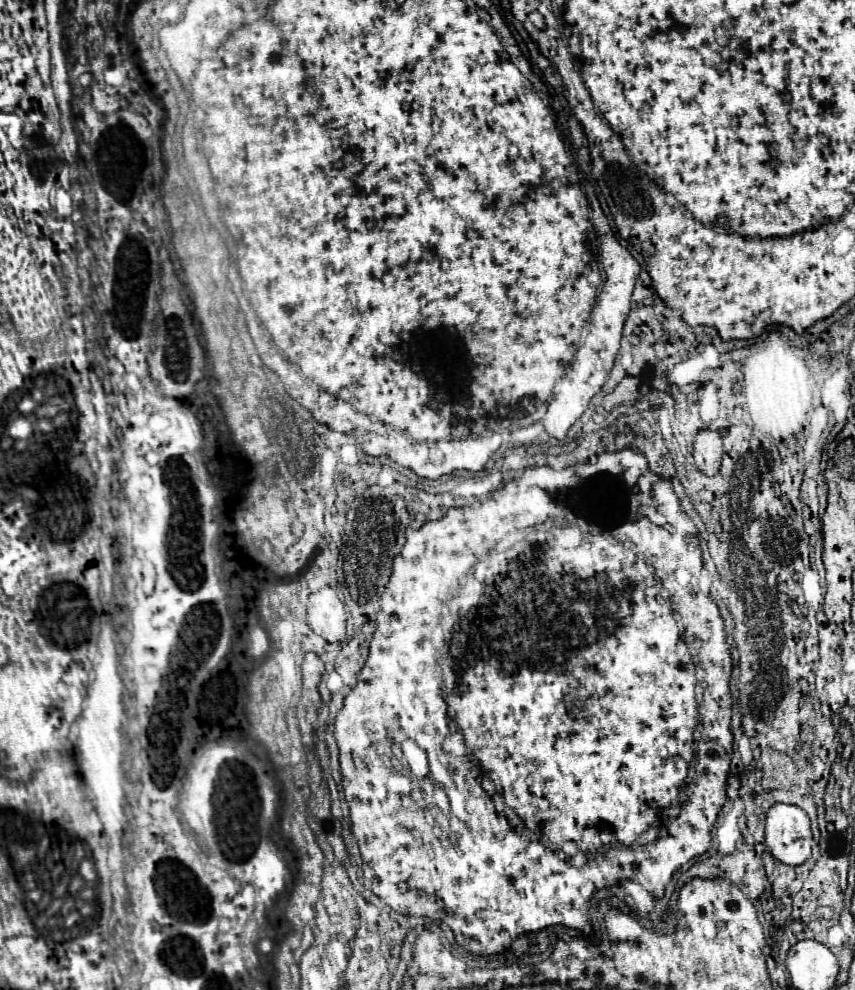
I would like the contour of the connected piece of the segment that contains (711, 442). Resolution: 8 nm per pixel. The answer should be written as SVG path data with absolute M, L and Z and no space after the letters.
M702 430L696 436L694 442L694 466L706 474L706 476L716 476L720 470L720 460L722 460L722 438L718 432Z

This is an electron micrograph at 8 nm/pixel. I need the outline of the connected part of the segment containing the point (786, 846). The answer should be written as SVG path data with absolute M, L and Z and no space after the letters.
M774 804L766 814L766 844L782 864L798 866L806 862L812 848L806 812L792 804Z

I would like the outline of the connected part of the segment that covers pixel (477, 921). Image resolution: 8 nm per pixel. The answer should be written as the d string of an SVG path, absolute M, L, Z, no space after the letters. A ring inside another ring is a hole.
M626 448L626 450L622 450L622 452L604 452L604 454L600 454L596 464L576 464L576 466L570 466L570 468L564 468L564 470L552 470L552 468L548 468L548 466L542 466L542 468L526 468L526 472L524 472L524 476L522 476L522 478L508 482L502 490L496 490L496 492L494 492L486 502L482 502L482 504L478 504L478 506L472 506L472 508L450 508L450 510L448 510L448 514L446 514L444 518L434 520L434 522L426 522L420 530L408 530L408 544L404 546L402 556L394 560L390 582L388 582L388 586L386 586L386 590L384 590L384 594L382 594L382 600L380 600L380 614L378 614L378 620L376 620L376 632L374 632L374 638L372 638L372 642L370 642L370 654L368 654L368 660L366 660L364 668L362 668L362 670L360 670L360 674L358 674L358 684L356 684L356 688L354 688L354 690L344 698L344 708L338 712L338 716L336 716L336 724L334 724L334 738L336 738L338 748L340 748L340 770L342 770L342 788L344 788L344 798L346 798L346 802L348 802L348 806L350 806L352 834L356 836L358 846L360 846L360 854L362 854L364 886L366 886L366 888L370 888L378 898L382 898L382 900L384 900L392 910L396 910L398 914L406 914L406 916L426 916L426 918L430 918L430 920L444 922L446 926L450 926L450 928L452 928L452 932L454 932L454 936L456 936L456 942L458 942L462 948L466 948L466 950L468 950L468 952L472 952L472 954L484 954L484 956L488 956L488 954L496 954L496 952L502 952L504 948L508 948L508 946L510 946L510 942L512 942L518 934L522 934L522 932L536 932L536 930L542 930L542 928L548 928L548 926L554 926L554 924L562 924L562 926L568 926L568 928L580 930L580 932L584 932L584 934L592 934L592 926L590 926L590 920L588 920L586 912L588 912L588 900L590 900L590 896L592 896L592 892L594 892L594 890L600 890L600 888L604 888L604 886L616 884L616 882L620 882L620 880L636 880L636 882L640 882L640 884L642 884L642 886L644 886L652 896L662 898L664 888L666 888L666 886L668 886L668 882L672 880L672 874L674 874L682 864L686 864L688 860L692 860L692 858L696 858L696 856L704 854L704 852L710 848L710 830L712 830L712 826L714 826L714 820L716 820L716 816L718 816L720 808L722 808L722 806L724 806L724 802L728 800L724 782L726 782L726 776L728 776L728 772L730 772L730 758L732 758L732 732L730 732L730 704L732 704L732 698L730 698L730 688L728 688L728 684L730 684L730 674L732 674L732 658L730 658L730 652L728 652L726 634L724 634L724 622L722 622L722 618L720 618L718 606L716 606L716 604L714 604L706 594L702 594L702 592L700 592L700 588L698 588L698 574L700 574L700 570L702 570L702 552L700 552L700 544L698 544L698 530L696 530L696 526L692 524L692 520L690 520L684 512L680 512L678 508L680 508L680 504L678 504L676 494L672 492L672 484L670 484L670 482L666 482L666 480L662 480L662 478L658 478L656 474L652 474L652 472L648 470L646 458L644 458L640 452L636 452L634 448ZM515 532L525 532L525 534L526 532L534 532L534 540L538 542L538 544L532 542L531 538L528 540L528 537L517 537L517 540L515 540ZM584 532L602 532L602 534L612 536L612 538L616 538L616 540L620 540L620 542L630 540L630 542L636 546L636 552L638 552L638 554L640 554L640 556L642 556L650 566L654 566L654 574L652 574L652 568L648 568L644 560L636 558L636 554L634 554L634 552L630 552L631 543L627 544L626 547L620 546L620 544L618 544L616 540L612 540L612 538L602 538L602 536L584 534ZM533 552L536 552L538 556L540 556L540 552L542 552L542 560L538 558L538 560L536 560L536 564L532 564ZM454 580L460 580L460 590L456 592L456 596L454 596ZM440 598L450 598L450 600L444 604L444 608L442 608L442 600L440 600ZM438 608L442 608L442 612L440 612L440 614L442 614L442 618L440 618L440 622L436 624L436 610L438 610ZM430 630L434 630L434 632L432 632L432 636L430 636L430 640L434 642L434 646L436 646L436 650L438 650L438 664L440 664L442 678L440 678L440 672L436 670L436 650L434 650L434 646L432 646L432 644L430 644L430 640L428 640ZM692 640L698 640L698 642L700 642L700 650L698 650L698 656L696 659L693 658L692 655L692 658L690 658L690 643ZM692 662L695 666L695 672L697 664L700 664L704 671L704 678L702 680L704 680L706 688L704 688L704 694L702 694L700 704L696 702L696 684L698 684L698 682L696 682L696 678L694 678L694 666L692 666ZM448 710L450 710L450 716L452 716L452 718L456 716L456 724L458 724L460 732L464 734L466 744L472 748L474 758L476 758L476 760L480 762L480 766L490 774L490 778L494 780L496 788L502 792L502 796L504 796L506 804L508 804L508 806L510 806L510 808L512 808L512 810L522 818L522 822L526 824L526 828L530 828L530 830L542 830L542 832L544 832L544 836L546 836L546 838L548 838L548 840L550 840L558 850L562 850L568 858L572 858L578 850L596 852L596 848L600 848L600 846L604 846L604 844L610 844L610 842L614 842L614 840L622 842L624 846L612 846L612 848L610 847L605 851L598 852L593 856L593 860L590 858L582 868L574 868L568 860L562 860L562 856L560 856L560 854L552 854L552 850L550 850L548 846L544 846L540 840L538 840L538 842L526 840L518 830L512 830L512 824L510 824L502 814L498 814L498 812L496 812L492 798L490 798L482 788L478 790L478 788L474 786L474 788L470 790L468 786L464 786L464 788L460 786L460 790L464 790L464 794L466 794L466 806L470 806L470 816L466 814L466 820L460 820L458 816L454 816L454 812L450 812L450 810L446 810L446 808L438 806L438 800L440 800L440 798L436 798L434 794L436 794L436 790L438 790L438 786L440 786L440 784L434 780L434 776L432 776L430 772L428 772L426 776L418 776L418 774L412 770L412 762L410 762L410 756L408 756L408 752L406 752L406 746L408 746L408 744L404 744L404 742L414 742L414 740L416 740L416 736L424 732L424 734L430 734L430 738L432 738L432 734L434 734L436 744L442 744L442 740L444 740L444 738L454 730L454 720L448 716ZM698 714L700 714L700 738L704 738L704 742L706 742L706 746L708 746L708 756L696 758L696 760L694 760L694 764L692 764L692 768L690 768L690 770L694 770L694 772L692 772L692 776L690 776L690 784L686 786L686 792L684 792L684 794L686 794L686 802L684 802L684 806L682 806L680 814L678 814L676 818L674 818L674 816L666 816L666 818L662 820L662 824L658 826L658 836L656 836L656 840L654 840L654 842L650 842L650 844L642 844L642 846L636 846L636 848L628 848L628 846L630 846L630 844L632 844L632 842L634 842L634 840L636 840L644 830L648 830L650 826L654 826L654 824L658 822L658 818L660 818L660 814L658 814L658 812L660 812L660 810L670 808L670 806L678 800L678 792L680 792L680 788L682 788L682 786L684 786L684 782L686 782L688 762L692 760L692 754L694 754L694 740L692 740L692 732L694 732L694 728L696 728L696 724L698 724Z

